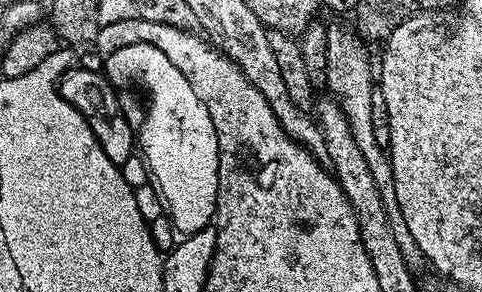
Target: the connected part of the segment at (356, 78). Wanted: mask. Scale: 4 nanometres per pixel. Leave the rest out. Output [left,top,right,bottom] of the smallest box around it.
[326,22,415,244]

